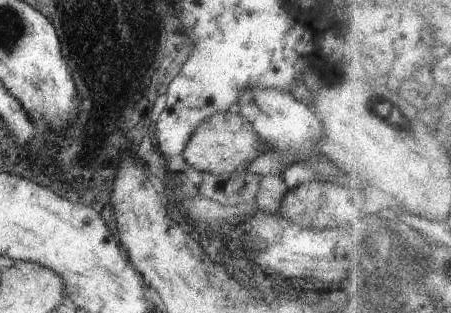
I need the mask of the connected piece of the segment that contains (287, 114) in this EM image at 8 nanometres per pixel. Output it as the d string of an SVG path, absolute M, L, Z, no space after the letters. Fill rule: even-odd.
M249 88L239 96L234 111L243 116L253 126L253 130L262 136L265 142L271 144L271 148L287 152L301 162L317 160L321 155L317 144L323 140L325 128L315 116L315 112L295 99L291 93L277 88Z

